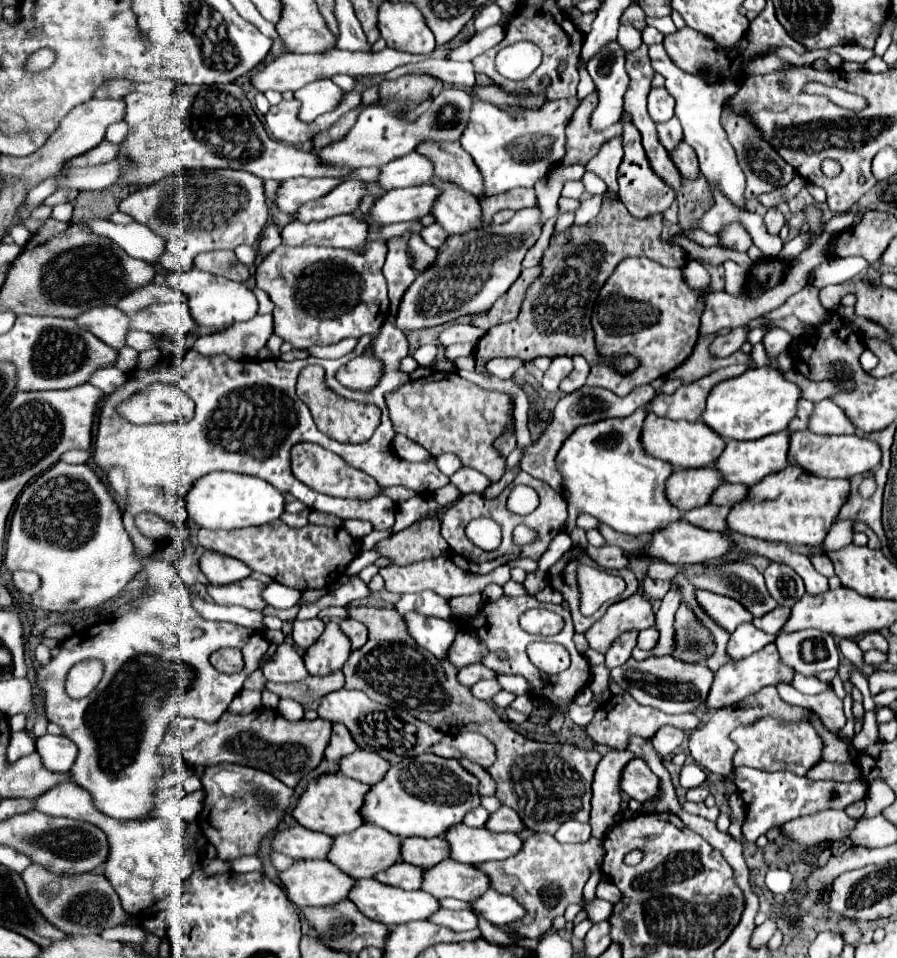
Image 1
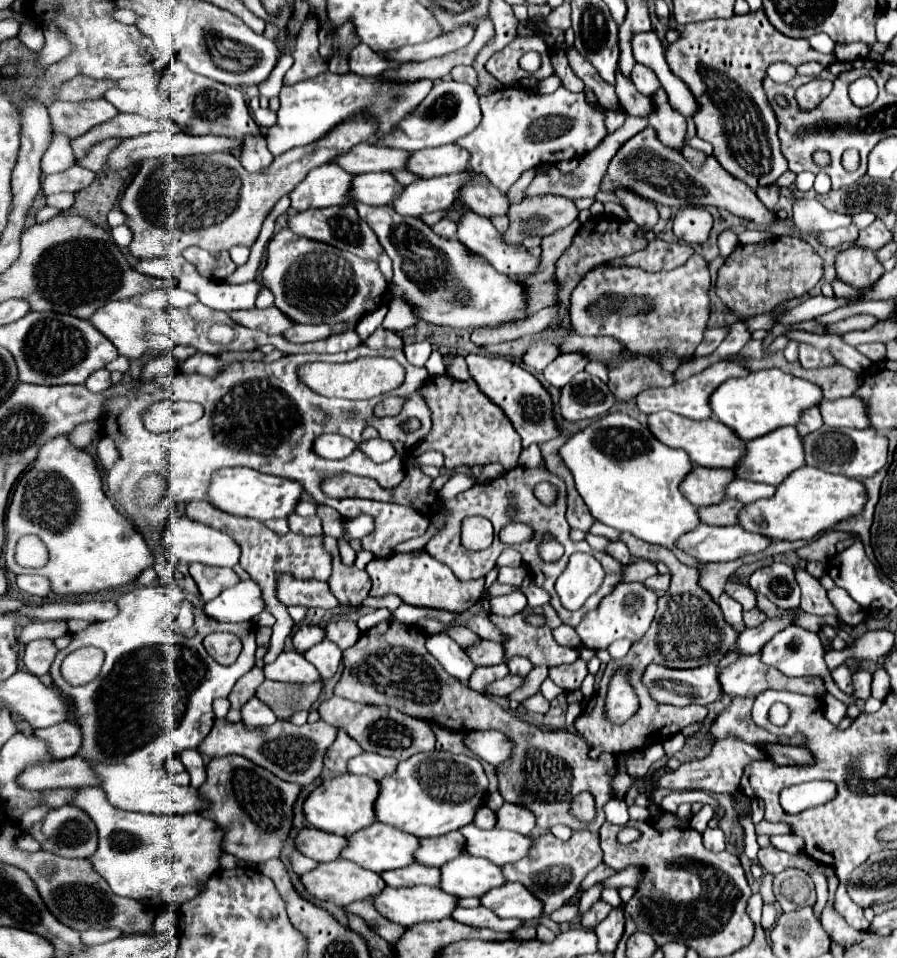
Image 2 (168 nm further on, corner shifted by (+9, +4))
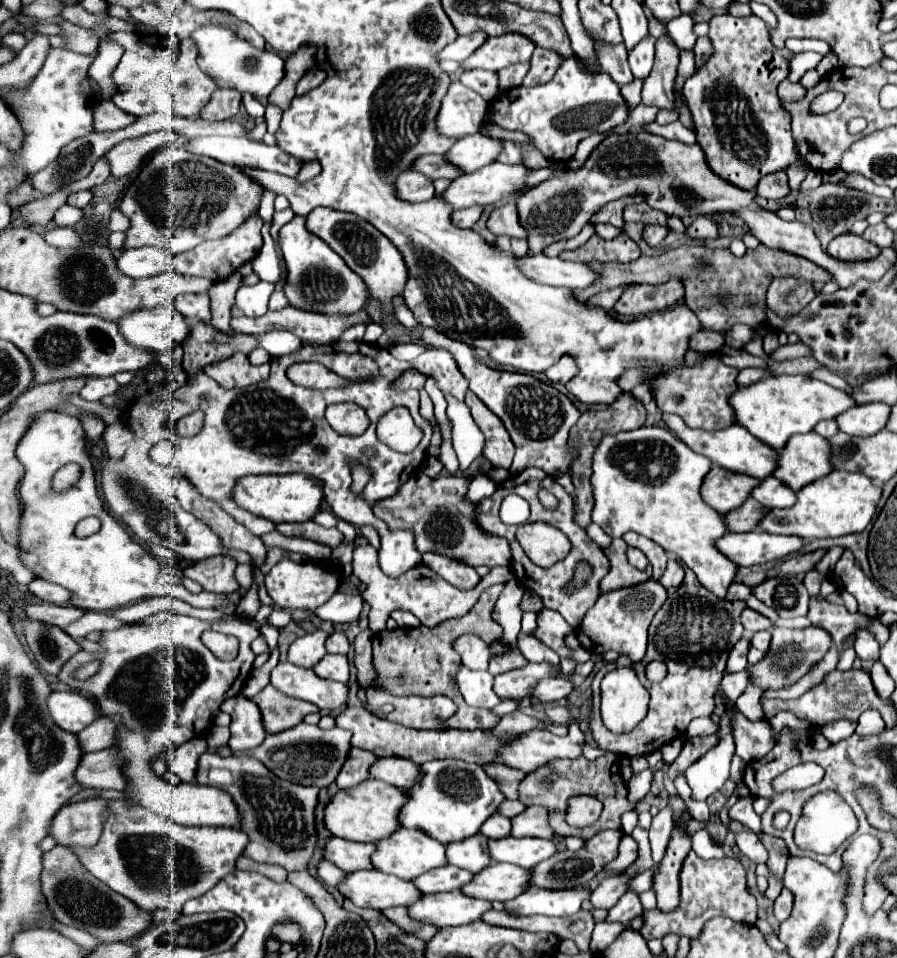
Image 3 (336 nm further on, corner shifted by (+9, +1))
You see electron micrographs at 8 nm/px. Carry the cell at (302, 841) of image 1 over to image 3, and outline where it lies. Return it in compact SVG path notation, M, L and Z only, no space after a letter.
M329 837L325 843L325 859L335 863L345 873L371 869L371 853L375 851L373 843L353 843L339 837Z

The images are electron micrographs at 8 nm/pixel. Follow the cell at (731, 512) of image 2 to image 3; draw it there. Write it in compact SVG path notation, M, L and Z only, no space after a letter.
M747 499L741 507L725 513L723 521L729 531L753 531L761 515L765 515L765 511L769 509L761 507L761 503L757 503L755 499Z

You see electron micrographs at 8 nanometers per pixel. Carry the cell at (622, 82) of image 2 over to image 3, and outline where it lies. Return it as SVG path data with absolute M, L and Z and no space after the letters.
M597 43L597 57L601 63L601 69L619 85L625 87L633 81L633 73L629 69L627 63L627 49L625 45L617 45L617 47L601 47L601 43Z

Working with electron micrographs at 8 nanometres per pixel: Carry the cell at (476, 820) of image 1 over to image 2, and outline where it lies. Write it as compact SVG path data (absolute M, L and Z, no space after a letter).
M481 806L481 808L477 810L477 814L475 814L475 820L473 820L473 824L475 824L477 828L493 830L493 828L495 828L495 824L497 824L497 816L495 816L495 812L493 812L491 808L487 808L487 806Z

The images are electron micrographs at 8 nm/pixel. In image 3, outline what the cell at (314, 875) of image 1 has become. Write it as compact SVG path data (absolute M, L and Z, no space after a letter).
M375 869L347 873L337 885L337 891L345 899L351 899L357 907L369 907L377 911L399 905L407 907L407 903L413 903L421 897L411 881L379 873Z

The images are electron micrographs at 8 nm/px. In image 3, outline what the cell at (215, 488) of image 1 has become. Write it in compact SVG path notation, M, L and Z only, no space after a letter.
M293 473L293 475L247 475L235 483L231 497L233 497L233 501L237 501L239 507L251 511L253 515L265 517L277 525L277 523L313 519L313 515L319 511L319 503L323 499L323 489L317 481L313 481L311 477L305 477L301 473Z

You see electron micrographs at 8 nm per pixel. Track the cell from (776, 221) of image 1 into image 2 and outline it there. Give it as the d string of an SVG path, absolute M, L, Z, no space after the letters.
M773 182L773 184L767 184L767 186L757 188L755 192L757 192L759 200L761 200L769 210L773 210L773 208L775 208L775 204L777 204L777 200L779 200L779 190L781 190L781 188Z

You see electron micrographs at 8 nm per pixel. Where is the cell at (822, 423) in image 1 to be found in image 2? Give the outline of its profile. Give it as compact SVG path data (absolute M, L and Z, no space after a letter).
M839 398L839 400L823 400L819 404L821 416L827 426L845 426L845 428L867 428L869 414L867 406L861 398Z

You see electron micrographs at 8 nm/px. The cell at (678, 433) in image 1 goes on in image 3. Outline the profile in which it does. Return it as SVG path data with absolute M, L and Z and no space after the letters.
M733 411L733 425L727 429L719 429L719 431L705 431L705 429L691 429L683 423L681 417L677 415L669 415L675 413L663 413L663 421L665 427L675 433L687 447L691 447L695 453L705 455L707 459L711 459L711 463L733 471L733 473L745 473L745 475L753 475L757 479L765 479L773 473L775 469L775 451L771 447L765 447L765 443L757 443L757 439L753 439L753 435L749 435L747 431L743 431L743 427L737 427Z

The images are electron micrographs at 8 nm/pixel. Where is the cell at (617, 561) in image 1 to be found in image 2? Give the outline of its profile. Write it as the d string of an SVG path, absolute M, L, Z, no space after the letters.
M611 542L611 544L607 546L607 552L609 552L617 562L621 562L621 564L629 564L629 562L631 562L631 554L629 554L629 550L627 550L627 546L625 546L623 542Z

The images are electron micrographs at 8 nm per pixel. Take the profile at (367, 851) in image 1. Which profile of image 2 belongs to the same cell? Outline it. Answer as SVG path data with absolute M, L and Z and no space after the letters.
M375 822L373 826L365 828L361 832L355 832L349 838L349 846L341 852L341 858L347 858L347 860L351 860L367 870L373 870L373 872L397 870L397 868L405 868L405 866L415 862L415 852L419 848L419 842L421 840L413 834L407 834L399 828L393 828L393 826L387 826L381 822Z

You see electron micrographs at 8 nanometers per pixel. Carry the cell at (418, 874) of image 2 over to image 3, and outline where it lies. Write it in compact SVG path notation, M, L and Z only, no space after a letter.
M447 865L447 867L437 867L433 871L427 871L425 875L419 875L417 879L411 879L411 881L421 893L439 893L439 891L459 889L469 879L471 879L469 871Z

